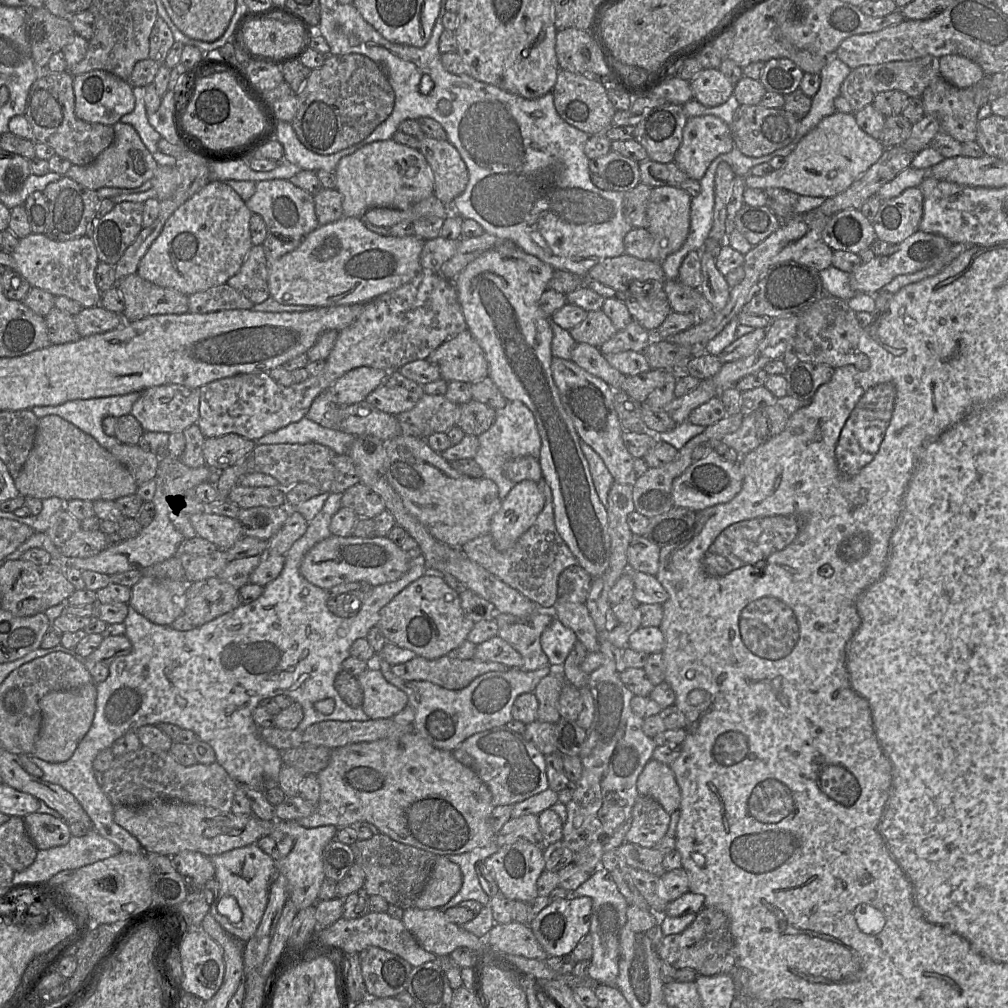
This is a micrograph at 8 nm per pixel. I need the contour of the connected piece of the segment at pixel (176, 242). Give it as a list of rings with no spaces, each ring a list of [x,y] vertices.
[[[211,180],[169,217],[161,233],[141,259],[137,274],[155,285],[175,289],[187,296],[227,284],[240,270],[253,246],[250,232],[251,215],[246,202],[226,182]]]

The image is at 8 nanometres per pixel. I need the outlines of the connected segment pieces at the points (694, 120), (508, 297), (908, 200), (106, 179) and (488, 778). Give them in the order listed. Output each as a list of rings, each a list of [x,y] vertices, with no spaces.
[[[688,117],[674,163],[689,179],[701,180],[711,162],[730,152],[734,141],[729,126],[719,117]]]
[[[503,241],[502,243],[496,245],[493,249],[485,252],[476,260],[471,262],[454,280],[454,285],[457,290],[458,299],[462,308],[462,312],[467,324],[467,329],[476,339],[480,347],[482,348],[485,358],[489,366],[489,377],[498,387],[502,395],[507,401],[520,401],[523,403],[533,414],[538,433],[541,438],[541,448],[539,453],[539,463],[542,470],[543,478],[546,480],[547,484],[550,486],[553,498],[553,513],[555,527],[563,541],[569,547],[571,552],[578,560],[578,564],[584,568],[590,576],[594,579],[600,577],[608,568],[610,562],[610,536],[608,534],[608,515],[605,506],[601,503],[599,496],[596,492],[593,479],[590,472],[589,463],[581,449],[581,439],[574,427],[571,418],[566,413],[565,409],[560,400],[559,390],[553,380],[551,363],[552,363],[552,340],[553,340],[553,330],[551,326],[551,317],[548,317],[540,308],[540,299],[543,293],[549,289],[549,281],[552,278],[555,269],[543,262],[536,256],[527,254],[518,246],[516,246],[512,241]]]
[[[919,187],[905,189],[900,195],[882,200],[872,222],[877,239],[900,244],[917,230],[923,215],[923,195]]]
[[[117,122],[113,125],[114,141],[101,152],[91,163],[83,166],[73,165],[64,175],[90,190],[104,187],[110,188],[136,188],[155,175],[158,164],[143,144],[139,134],[133,126]]]
[[[506,725],[470,736],[453,751],[453,755],[488,786],[495,807],[513,806],[549,788],[545,755],[522,734]]]

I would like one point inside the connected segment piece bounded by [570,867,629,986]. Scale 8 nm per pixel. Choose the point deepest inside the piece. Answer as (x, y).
(609, 907)

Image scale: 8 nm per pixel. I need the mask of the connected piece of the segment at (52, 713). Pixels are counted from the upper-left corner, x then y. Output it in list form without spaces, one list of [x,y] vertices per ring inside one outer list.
[[[95,682],[79,689],[48,693],[41,700],[42,723],[35,742],[34,755],[51,763],[71,758],[78,744],[89,731],[95,711],[97,688]]]

